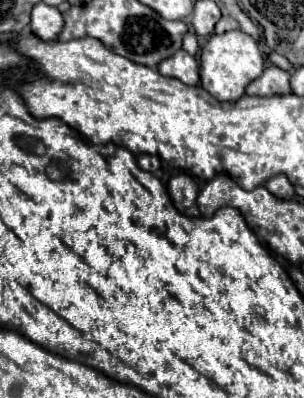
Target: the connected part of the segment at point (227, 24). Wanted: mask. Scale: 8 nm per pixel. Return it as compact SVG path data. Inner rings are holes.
M222 16L216 24L213 34L223 34L224 32L235 29L240 29L236 21L229 16Z

